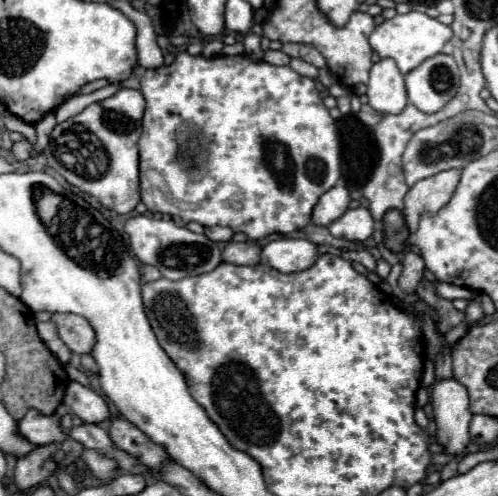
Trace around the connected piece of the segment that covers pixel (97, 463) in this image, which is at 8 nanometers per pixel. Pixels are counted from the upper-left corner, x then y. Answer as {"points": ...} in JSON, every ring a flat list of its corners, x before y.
{"points":[[85,450,83,452,83,460,87,464,87,468,93,472,93,476,101,478,101,480,109,480,117,476,117,464,111,458,99,456,95,450]]}

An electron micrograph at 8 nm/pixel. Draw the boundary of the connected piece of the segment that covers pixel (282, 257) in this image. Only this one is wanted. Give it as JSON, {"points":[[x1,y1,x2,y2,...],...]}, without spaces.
{"points":[[279,238,263,246,261,264,281,274,301,272,315,264,319,258,317,244,307,238]]}

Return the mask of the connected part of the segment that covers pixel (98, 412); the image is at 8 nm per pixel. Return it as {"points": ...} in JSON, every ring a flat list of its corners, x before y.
{"points":[[77,382,67,386,63,402,85,424,101,424,101,422,109,420,109,416,111,416,109,408,107,408,107,402,97,392,93,392,91,388,85,388,85,386,77,384]]}

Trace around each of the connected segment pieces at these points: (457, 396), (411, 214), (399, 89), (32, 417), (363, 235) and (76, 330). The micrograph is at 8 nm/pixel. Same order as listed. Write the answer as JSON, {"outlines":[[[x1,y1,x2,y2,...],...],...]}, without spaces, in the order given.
{"outlines":[[[441,380,431,392,433,416,437,424,437,442,447,454,463,454,469,444,469,398,465,386,457,380]],[[445,170,435,176,419,180,405,196,405,220,411,232,417,232,419,220,425,212,439,212,453,196,461,178,461,170]],[[391,58,373,64,367,82,367,98,369,106,379,114,399,114,407,106,403,74]],[[29,410,17,422,17,432,19,432,21,438,29,440,35,446,65,440,65,434,61,432,61,426,59,426,59,418,55,414,53,416,43,416,37,410]],[[359,206,355,210,347,210,341,218,331,222,327,230,335,238,345,238,351,242,363,242,373,236,375,232,375,220,371,216,371,210,367,206]],[[53,314,51,318,57,328,59,336,65,342,65,346,75,354,91,354,95,344,95,332,93,326,75,314]]]}

